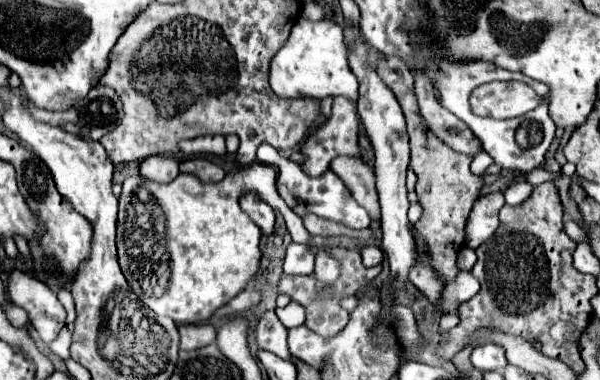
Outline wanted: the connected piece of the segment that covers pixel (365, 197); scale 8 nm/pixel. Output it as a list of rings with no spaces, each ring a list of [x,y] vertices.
[[[349,155],[335,157],[331,161],[331,169],[343,179],[355,201],[369,211],[371,219],[379,219],[379,201],[377,201],[373,171],[359,157],[349,157]]]

